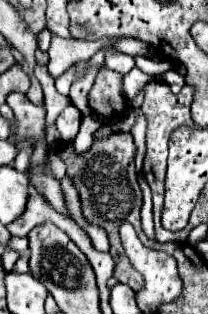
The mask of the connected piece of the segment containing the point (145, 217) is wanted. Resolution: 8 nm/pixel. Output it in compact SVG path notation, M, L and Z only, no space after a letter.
M143 201L143 209L141 209L141 223L143 223L143 231L145 235L155 241L155 233L153 233L153 213L151 213L151 201Z

